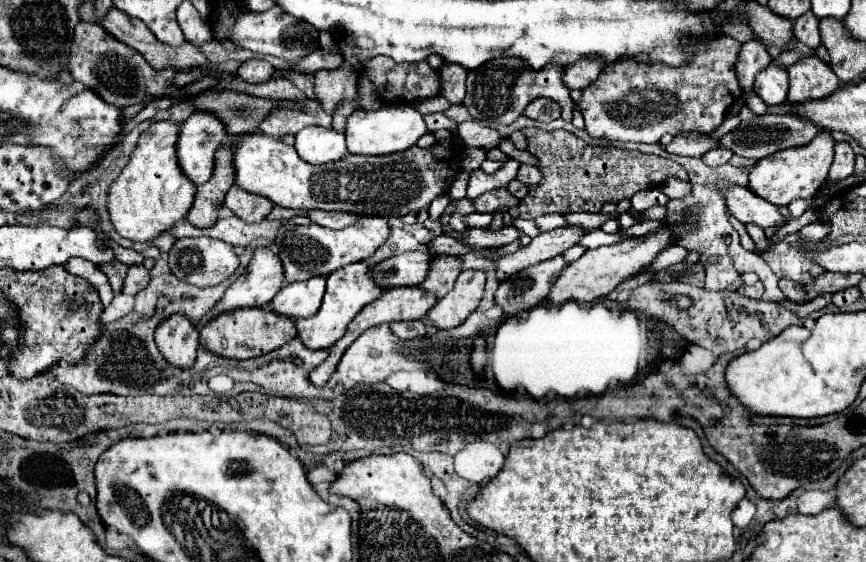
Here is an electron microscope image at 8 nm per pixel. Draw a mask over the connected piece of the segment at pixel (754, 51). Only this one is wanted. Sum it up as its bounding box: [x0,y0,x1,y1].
[736,41,772,93]

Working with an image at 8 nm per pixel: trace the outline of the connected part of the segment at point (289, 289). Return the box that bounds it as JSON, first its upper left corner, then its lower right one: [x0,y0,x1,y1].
[272,277,326,317]

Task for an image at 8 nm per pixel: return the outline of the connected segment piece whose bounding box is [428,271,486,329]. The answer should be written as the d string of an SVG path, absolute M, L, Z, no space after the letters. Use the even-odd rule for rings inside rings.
M462 271L456 285L432 307L428 319L436 329L454 329L476 309L484 293L486 275L482 271Z

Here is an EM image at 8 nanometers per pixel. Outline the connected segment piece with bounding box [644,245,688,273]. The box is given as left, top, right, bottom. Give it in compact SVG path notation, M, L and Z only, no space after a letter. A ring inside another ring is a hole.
M670 245L670 247L666 247L664 251L660 251L656 257L654 257L654 261L652 261L652 265L648 265L646 269L644 269L644 273L656 273L656 271L662 271L662 269L666 269L666 267L670 267L670 265L676 265L676 263L680 263L684 257L686 257L686 249L684 247L678 247L678 245Z

